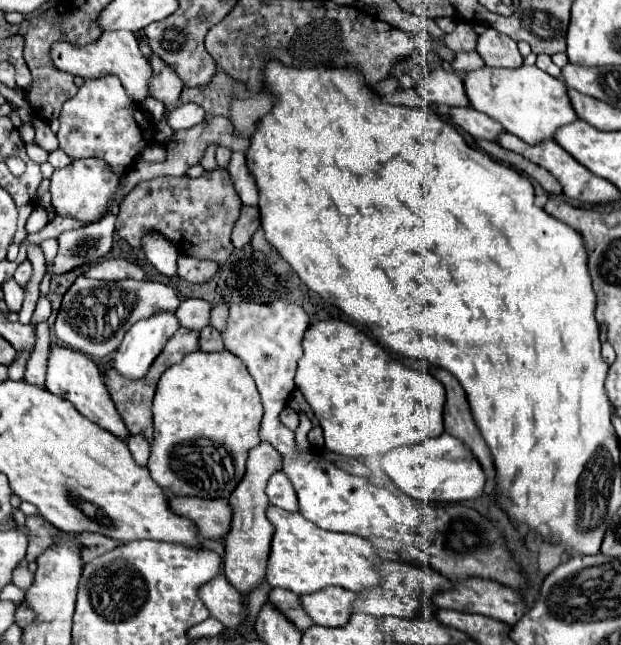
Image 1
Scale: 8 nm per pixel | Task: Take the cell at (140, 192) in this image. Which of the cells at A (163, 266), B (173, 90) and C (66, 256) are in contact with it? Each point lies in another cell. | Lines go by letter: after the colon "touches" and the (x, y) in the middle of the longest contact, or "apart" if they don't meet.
A: touches (162, 236)
B: apart
C: touches (115, 225)

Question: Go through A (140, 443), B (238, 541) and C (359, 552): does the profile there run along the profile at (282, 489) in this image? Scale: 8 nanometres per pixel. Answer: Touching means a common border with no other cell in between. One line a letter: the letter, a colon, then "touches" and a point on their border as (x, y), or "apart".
A: apart
B: touches (266, 485)
C: touches (284, 508)

